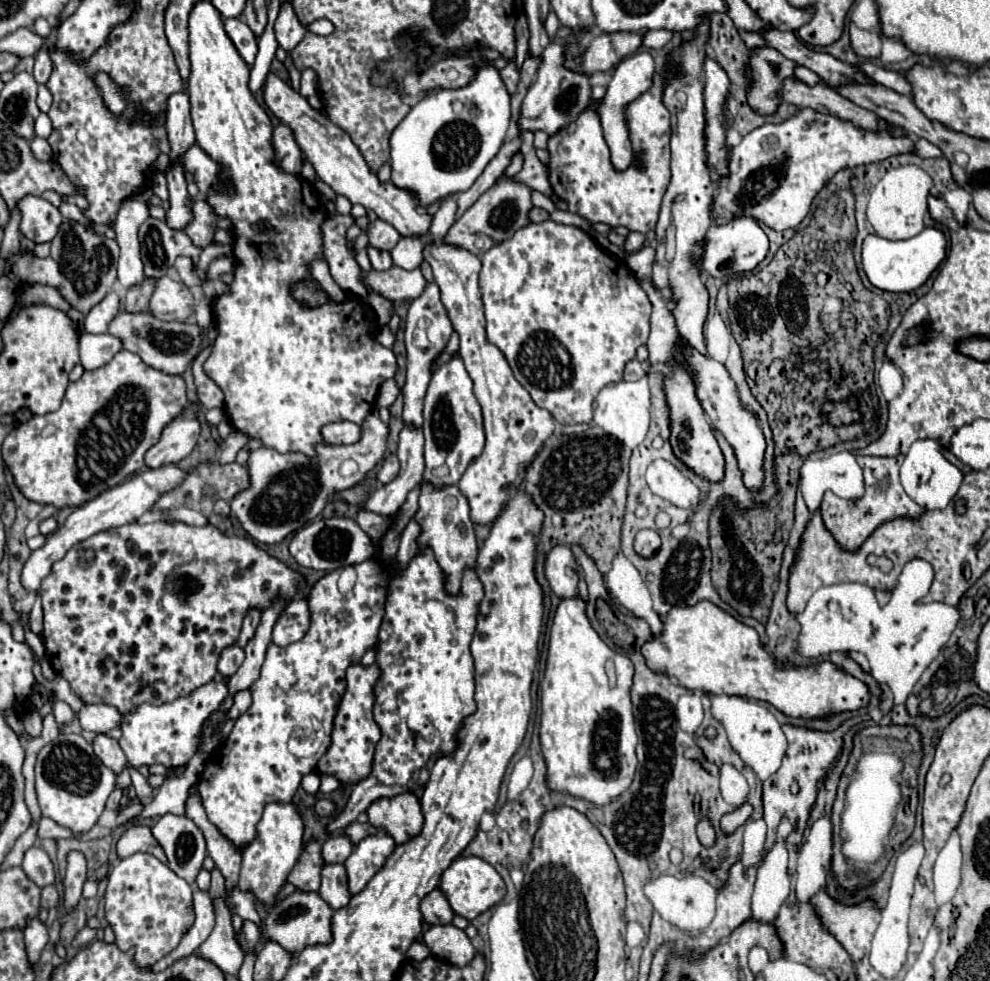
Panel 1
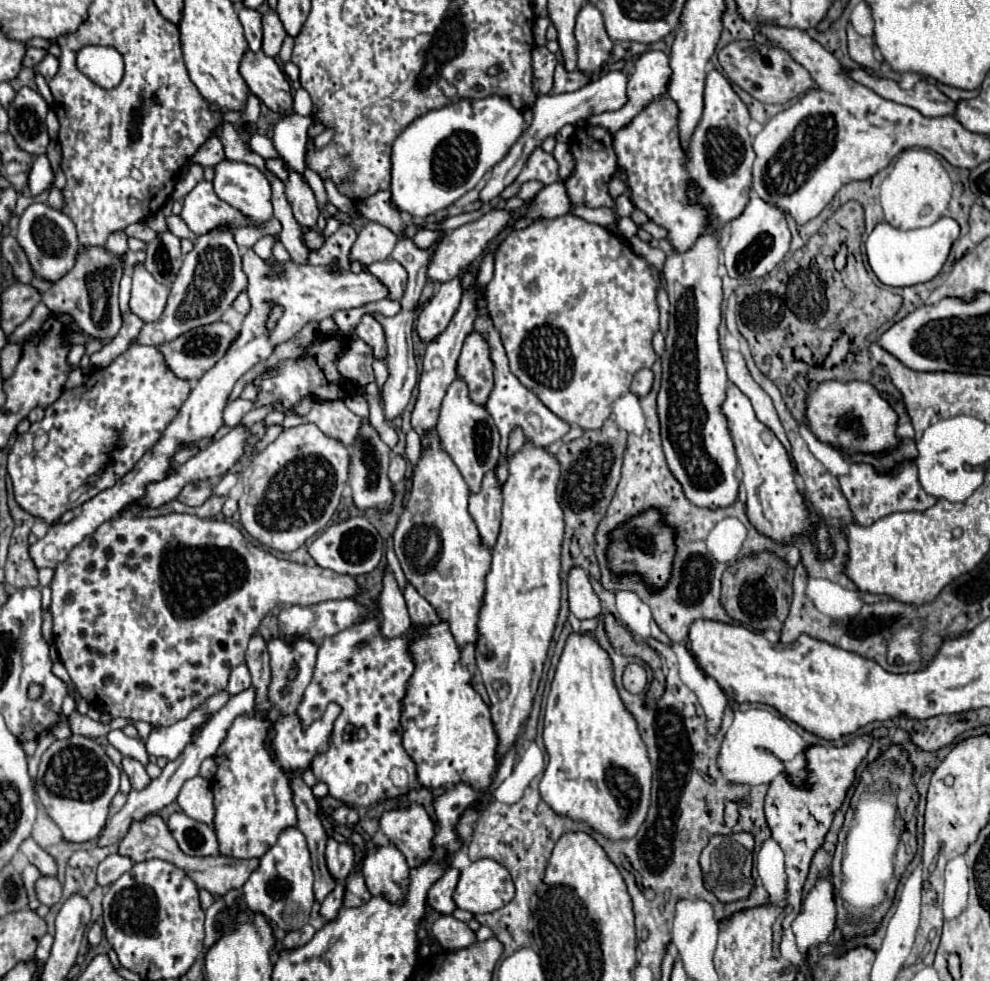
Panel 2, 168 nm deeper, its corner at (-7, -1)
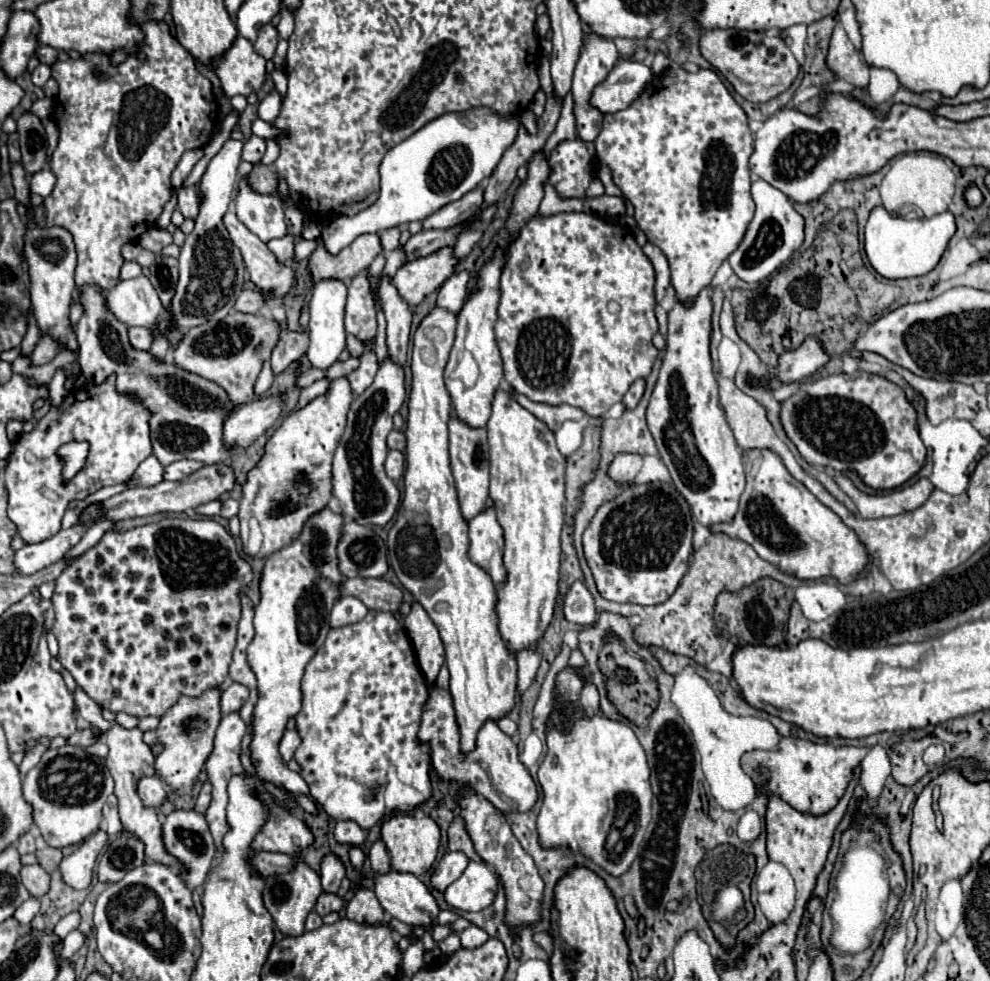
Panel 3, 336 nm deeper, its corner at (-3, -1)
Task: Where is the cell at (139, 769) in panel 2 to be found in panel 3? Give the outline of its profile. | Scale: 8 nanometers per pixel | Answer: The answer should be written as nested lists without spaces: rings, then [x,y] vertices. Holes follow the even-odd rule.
[[[150,776],[150,778],[142,778],[140,784],[138,784],[138,794],[142,798],[142,802],[148,806],[148,808],[160,808],[162,802],[166,800],[168,792],[166,792],[166,784],[156,778],[156,776]]]

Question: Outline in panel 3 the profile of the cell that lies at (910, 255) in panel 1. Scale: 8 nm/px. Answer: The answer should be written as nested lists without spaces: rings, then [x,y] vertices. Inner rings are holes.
[[[878,206],[870,212],[870,218],[866,222],[866,242],[864,244],[866,244],[866,254],[868,254],[872,268],[880,276],[896,280],[896,278],[928,274],[938,264],[954,232],[956,232],[956,224],[950,212],[942,212],[932,218],[906,220],[902,216],[890,216],[886,208]]]

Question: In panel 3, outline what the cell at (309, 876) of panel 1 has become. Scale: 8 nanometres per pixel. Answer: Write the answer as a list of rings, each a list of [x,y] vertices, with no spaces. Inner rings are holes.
[[[322,894],[316,902],[316,912],[320,916],[326,916],[330,912],[340,912],[342,906],[344,906],[344,898],[334,896],[334,894]]]

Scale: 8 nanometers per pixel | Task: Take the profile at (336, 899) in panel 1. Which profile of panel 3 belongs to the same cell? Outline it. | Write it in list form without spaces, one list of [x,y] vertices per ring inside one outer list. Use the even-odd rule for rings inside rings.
[[[360,888],[346,906],[346,916],[358,924],[384,924],[384,912],[372,890]]]

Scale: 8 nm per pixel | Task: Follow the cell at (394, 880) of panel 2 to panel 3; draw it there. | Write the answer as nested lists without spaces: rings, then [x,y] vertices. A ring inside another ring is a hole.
[[[390,870],[388,874],[374,876],[374,882],[376,882],[374,892],[376,892],[378,902],[382,904],[384,912],[390,914],[396,920],[408,924],[408,926],[422,926],[425,932],[421,940],[425,951],[435,948],[437,943],[432,938],[431,928],[436,924],[440,908],[438,908],[436,898],[432,896],[430,888],[418,876],[414,876],[414,874],[402,874],[402,872],[396,872],[396,870]]]

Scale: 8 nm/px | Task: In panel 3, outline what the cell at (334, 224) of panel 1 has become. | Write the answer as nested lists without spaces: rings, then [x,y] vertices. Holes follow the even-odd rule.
[[[178,186],[176,198],[178,198],[178,208],[184,214],[184,218],[196,218],[198,216],[200,192],[196,186]]]

